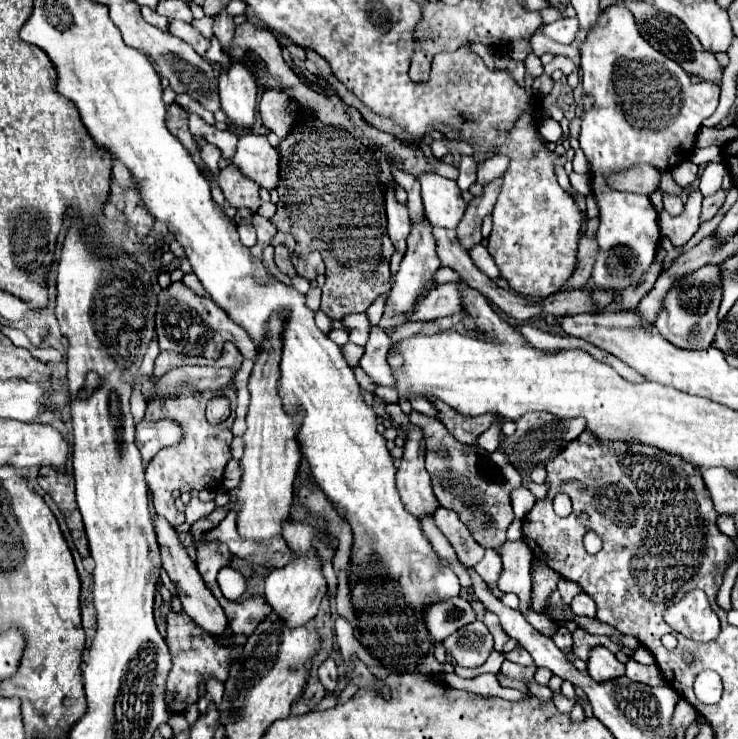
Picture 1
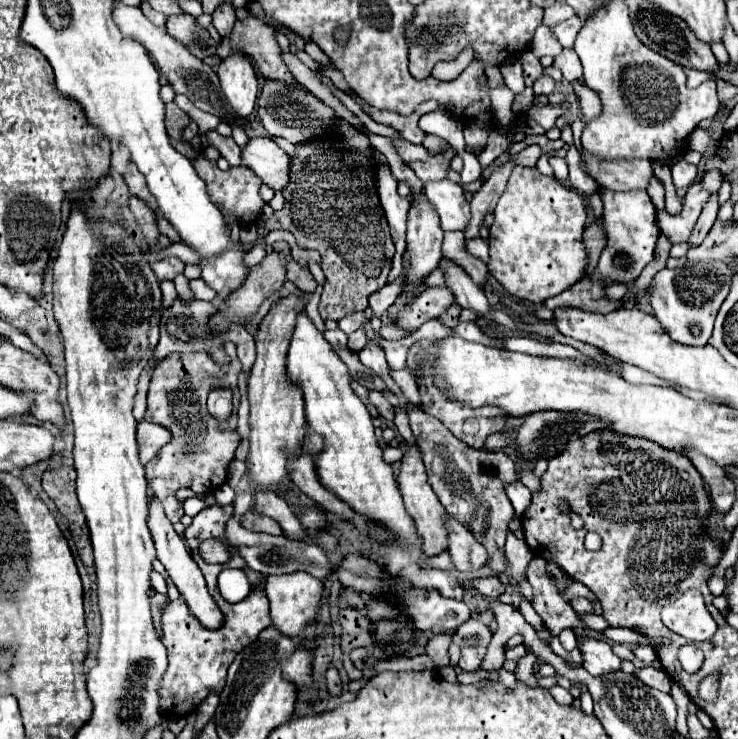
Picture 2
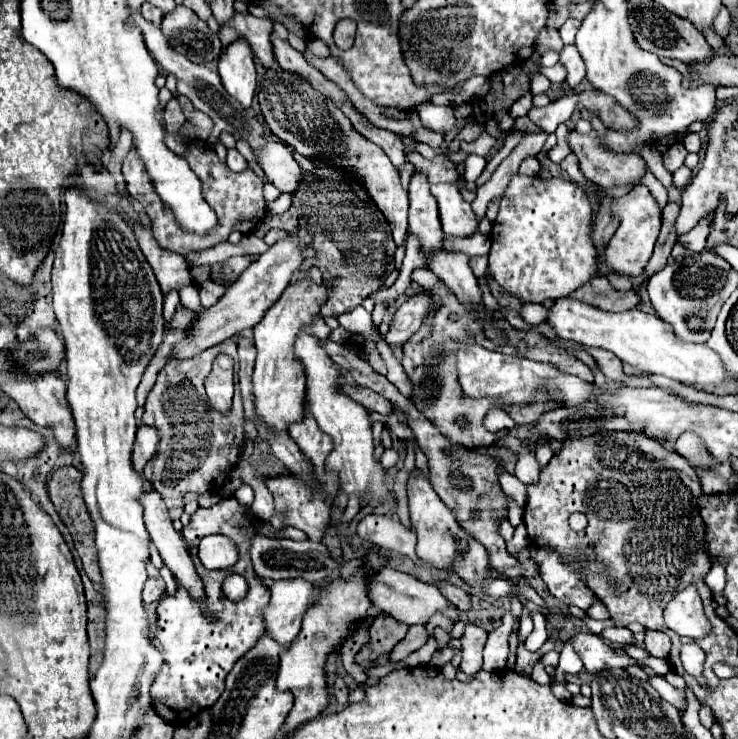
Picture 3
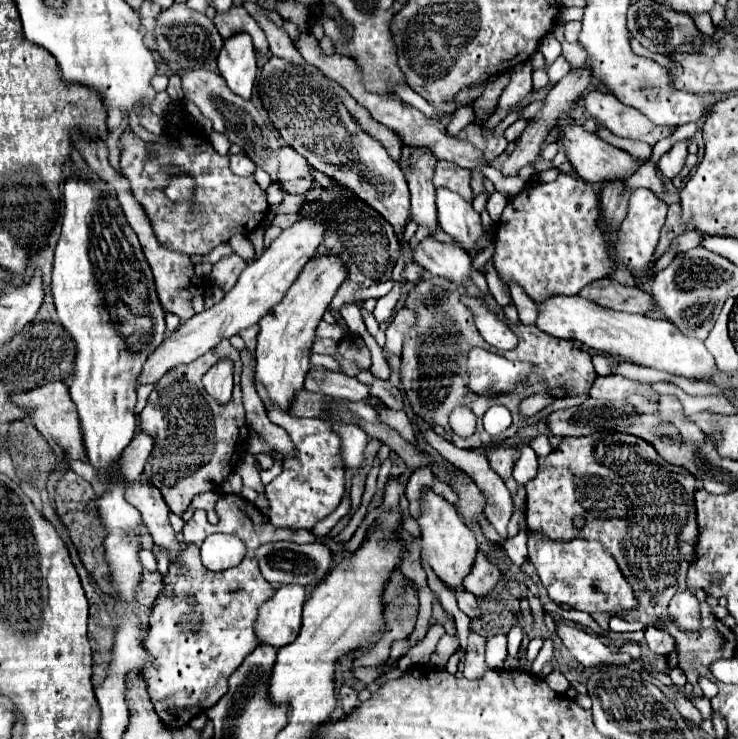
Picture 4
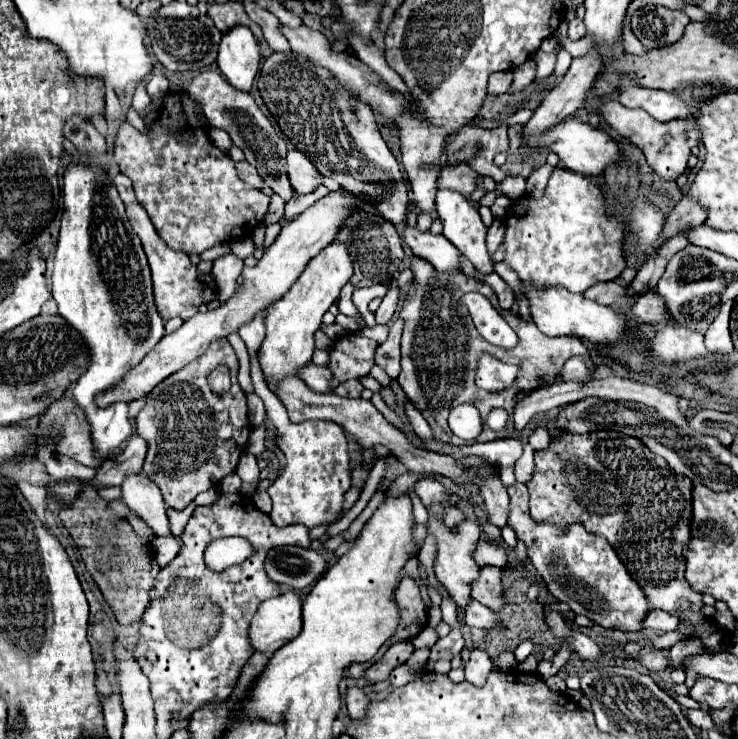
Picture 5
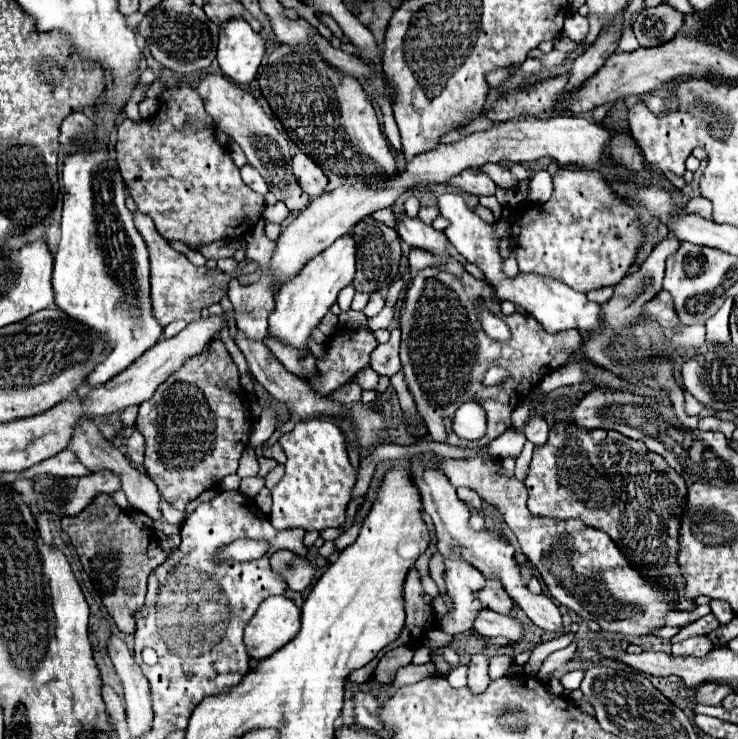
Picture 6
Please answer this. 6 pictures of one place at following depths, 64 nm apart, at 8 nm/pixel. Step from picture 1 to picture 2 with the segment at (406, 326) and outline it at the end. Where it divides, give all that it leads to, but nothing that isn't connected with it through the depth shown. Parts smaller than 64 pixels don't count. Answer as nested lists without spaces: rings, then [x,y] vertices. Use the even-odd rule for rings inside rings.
[[[385,325],[380,329],[380,335],[385,340],[399,340],[406,337],[408,334],[403,329],[397,327],[396,325]]]

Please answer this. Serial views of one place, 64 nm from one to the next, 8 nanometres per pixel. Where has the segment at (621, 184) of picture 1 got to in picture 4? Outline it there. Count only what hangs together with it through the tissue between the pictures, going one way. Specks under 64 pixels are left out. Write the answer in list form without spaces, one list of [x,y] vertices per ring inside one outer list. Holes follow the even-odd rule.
[[[566,126],[566,128],[562,128],[562,136],[564,136],[568,160],[572,162],[576,174],[590,184],[606,184],[606,182],[614,182],[614,180],[626,180],[640,168],[640,164],[634,156],[630,156],[628,152],[624,152],[620,148],[606,144],[600,136],[582,130],[582,126]]]

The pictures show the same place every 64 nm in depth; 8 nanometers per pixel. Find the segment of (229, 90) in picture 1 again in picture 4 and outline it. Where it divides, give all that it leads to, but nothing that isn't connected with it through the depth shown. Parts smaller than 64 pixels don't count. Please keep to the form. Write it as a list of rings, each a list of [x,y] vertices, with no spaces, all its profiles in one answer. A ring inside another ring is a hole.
[[[236,34],[224,42],[218,56],[218,70],[234,94],[250,100],[256,80],[256,50],[248,34]]]

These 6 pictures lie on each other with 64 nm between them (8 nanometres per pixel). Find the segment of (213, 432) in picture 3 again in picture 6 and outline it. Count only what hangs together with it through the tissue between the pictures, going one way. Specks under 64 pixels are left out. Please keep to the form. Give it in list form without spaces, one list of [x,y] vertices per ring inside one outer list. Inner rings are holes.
[[[216,338],[198,358],[188,360],[178,372],[174,372],[164,384],[160,384],[148,402],[140,404],[136,428],[146,438],[144,468],[158,490],[162,490],[160,494],[164,496],[164,500],[176,510],[184,510],[186,504],[192,502],[200,492],[216,488],[224,476],[238,470],[238,460],[248,446],[252,430],[252,416],[248,412],[238,376],[238,368],[226,350],[226,344]]]

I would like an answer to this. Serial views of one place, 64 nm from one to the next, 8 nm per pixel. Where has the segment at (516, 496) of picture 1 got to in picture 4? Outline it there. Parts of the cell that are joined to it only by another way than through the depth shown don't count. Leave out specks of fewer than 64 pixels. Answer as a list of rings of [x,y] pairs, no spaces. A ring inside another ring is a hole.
[[[500,446],[494,450],[486,450],[488,460],[492,470],[506,482],[508,478],[512,478],[512,458],[514,458],[514,448],[512,446]]]

